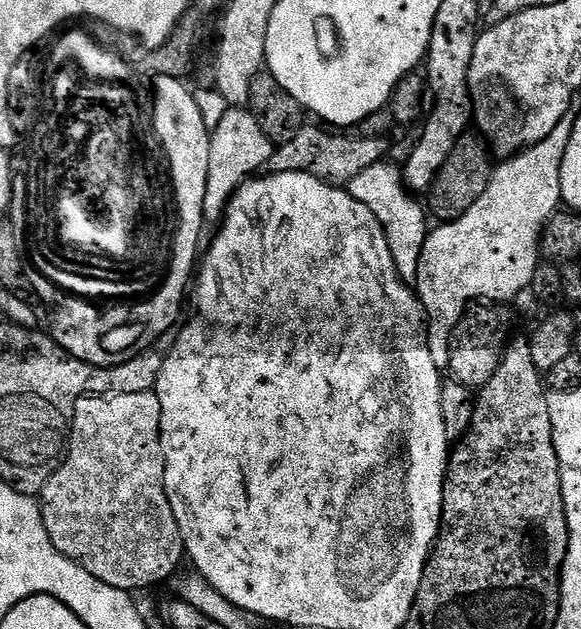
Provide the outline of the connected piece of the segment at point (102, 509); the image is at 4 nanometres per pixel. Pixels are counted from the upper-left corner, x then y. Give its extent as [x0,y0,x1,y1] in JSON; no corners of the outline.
[40,391,188,593]

